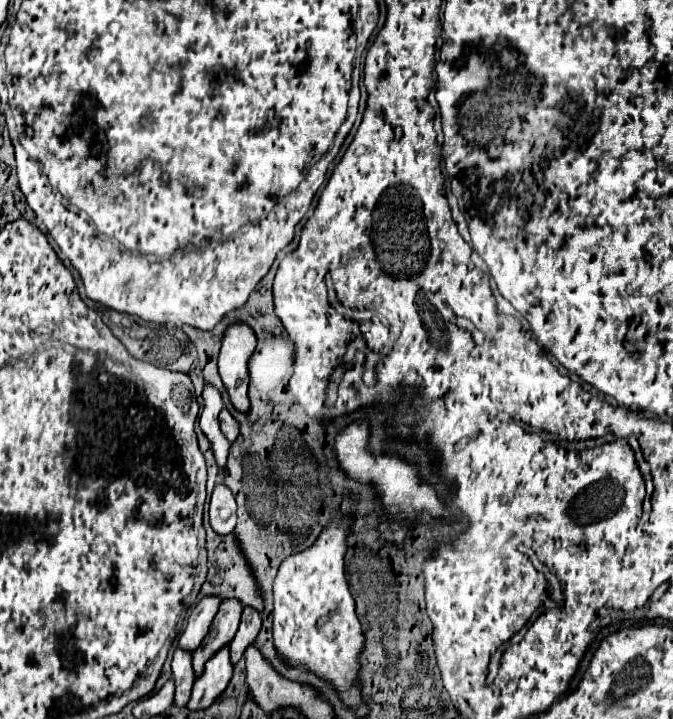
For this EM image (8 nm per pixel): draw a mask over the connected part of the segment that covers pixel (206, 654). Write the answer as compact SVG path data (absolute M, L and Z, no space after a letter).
M222 600L218 614L214 616L214 622L208 630L208 636L204 638L204 644L200 644L200 648L196 648L194 652L194 670L196 676L200 676L200 672L204 670L204 662L218 652L222 646L226 646L236 630L238 630L238 622L242 616L242 604L240 600Z

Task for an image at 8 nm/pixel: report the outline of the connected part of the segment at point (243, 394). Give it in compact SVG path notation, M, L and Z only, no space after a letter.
M244 322L230 324L222 338L220 348L220 378L228 388L230 402L236 410L246 412L248 402L248 362L256 350L256 334Z

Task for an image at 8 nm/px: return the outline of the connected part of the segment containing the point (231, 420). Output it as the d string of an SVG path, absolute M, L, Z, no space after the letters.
M226 408L220 412L220 430L230 442L236 440L236 436L238 436L238 422Z

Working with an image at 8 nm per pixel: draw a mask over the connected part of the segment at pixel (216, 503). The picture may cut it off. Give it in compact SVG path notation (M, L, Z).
M216 484L212 492L210 524L218 534L230 534L236 526L236 502L226 484Z

